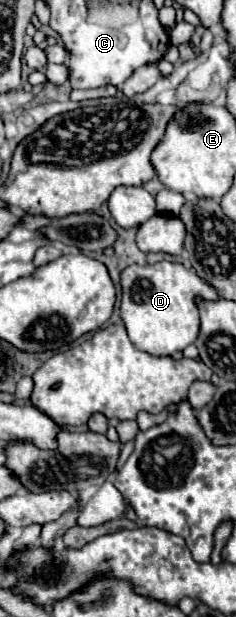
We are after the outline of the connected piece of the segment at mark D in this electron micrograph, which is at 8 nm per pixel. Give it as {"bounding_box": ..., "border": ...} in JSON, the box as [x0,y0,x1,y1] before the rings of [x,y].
{"bounding_box":[121,261,219,357],"border":[[[159,261],[143,267],[131,265],[121,273],[121,285],[121,319],[125,321],[129,339],[137,349],[157,357],[173,355],[195,343],[199,335],[197,297],[219,299],[217,291],[213,291],[193,269],[185,269],[181,263],[173,261]]]}

